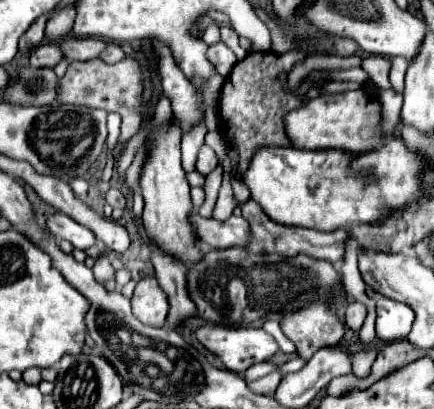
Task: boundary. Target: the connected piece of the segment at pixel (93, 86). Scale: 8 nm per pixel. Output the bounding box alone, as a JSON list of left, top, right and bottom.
[56,58,144,144]

